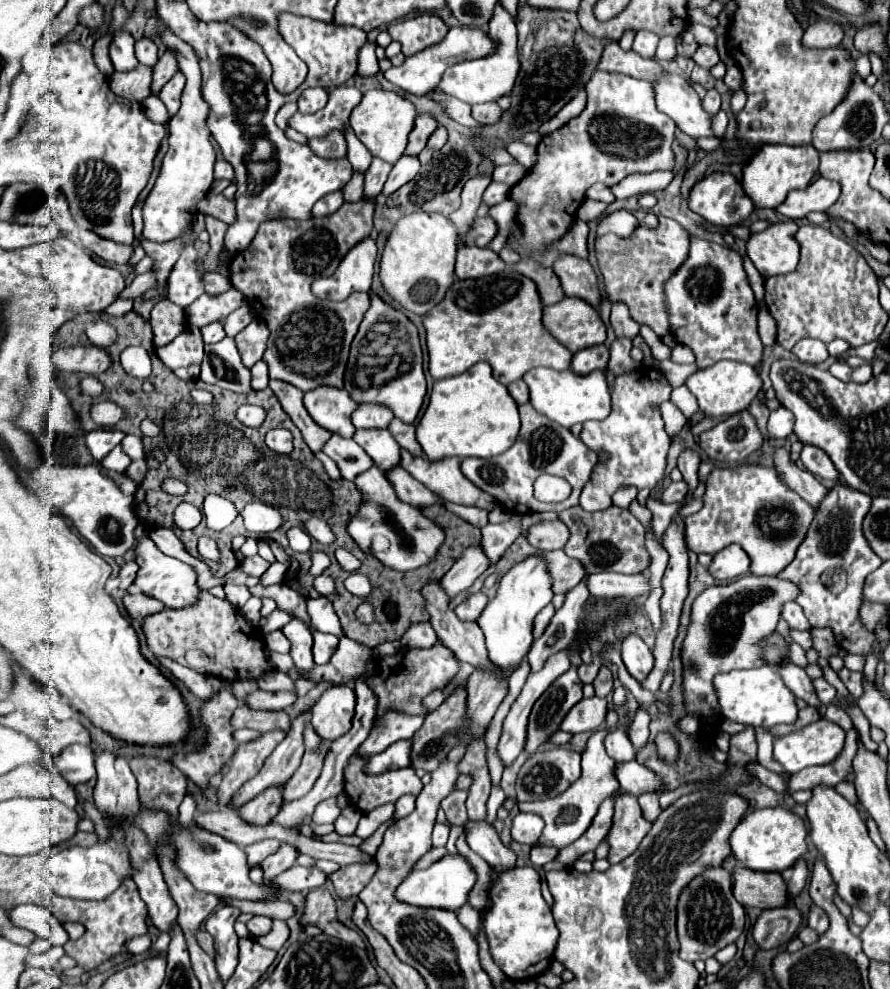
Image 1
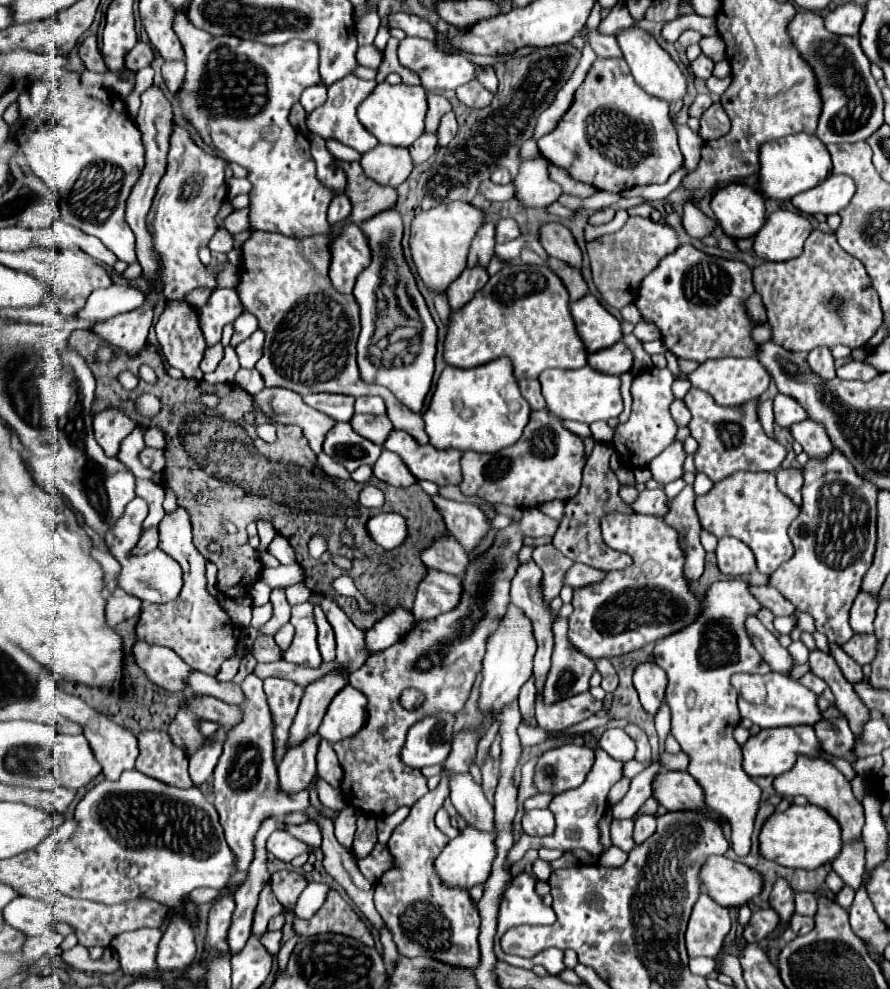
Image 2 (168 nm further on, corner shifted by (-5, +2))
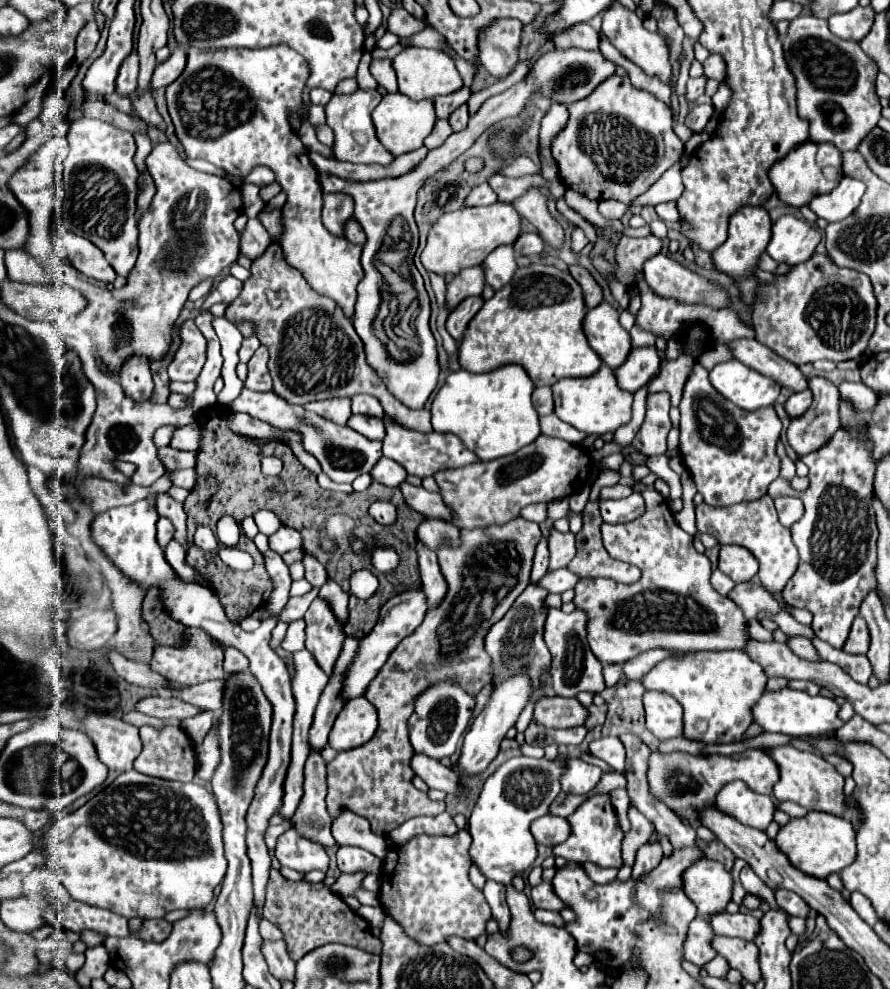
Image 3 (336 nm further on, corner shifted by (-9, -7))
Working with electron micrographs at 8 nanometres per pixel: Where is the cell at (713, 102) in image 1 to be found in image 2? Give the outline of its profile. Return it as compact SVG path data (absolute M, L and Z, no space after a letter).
M699 94L696 96L696 100L692 102L692 106L688 108L688 114L692 118L700 118L704 114L704 110L708 110L712 106L713 101L708 94Z

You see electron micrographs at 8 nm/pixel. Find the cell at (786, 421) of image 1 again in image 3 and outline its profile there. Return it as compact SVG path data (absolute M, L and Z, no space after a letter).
M806 389L806 391L802 391L802 393L792 393L792 395L788 397L788 401L784 403L784 409L786 409L788 417L794 419L794 417L804 415L806 409L810 407L810 403L812 403L812 393L810 393L810 389Z

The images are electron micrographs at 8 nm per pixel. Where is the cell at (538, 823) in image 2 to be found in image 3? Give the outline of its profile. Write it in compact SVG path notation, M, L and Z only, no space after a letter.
M544 815L538 817L532 827L530 827L536 843L554 847L558 843L564 843L570 837L570 825L564 817L554 817L554 815Z

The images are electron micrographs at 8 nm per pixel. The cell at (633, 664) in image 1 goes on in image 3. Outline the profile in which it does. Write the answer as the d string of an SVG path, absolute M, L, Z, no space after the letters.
M646 691L644 693L646 709L646 727L662 741L680 737L680 703L674 701L664 691Z

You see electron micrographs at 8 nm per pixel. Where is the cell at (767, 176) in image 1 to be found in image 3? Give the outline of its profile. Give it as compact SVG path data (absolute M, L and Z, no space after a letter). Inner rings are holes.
M806 141L806 143L798 145L796 149L792 149L786 157L778 159L770 167L768 175L770 175L770 181L772 181L780 201L784 201L790 207L804 207L812 201L812 197L830 193L840 183L840 179L844 177L840 165L842 165L842 157L840 157L840 151L834 145ZM826 169L830 169L834 173L830 173Z

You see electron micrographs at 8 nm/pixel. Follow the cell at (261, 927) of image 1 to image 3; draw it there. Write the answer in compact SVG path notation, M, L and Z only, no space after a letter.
M262 919L260 921L260 935L264 937L264 939L282 939L282 931L280 931L280 927L276 927L274 923L270 923L270 921L266 921L266 919Z

